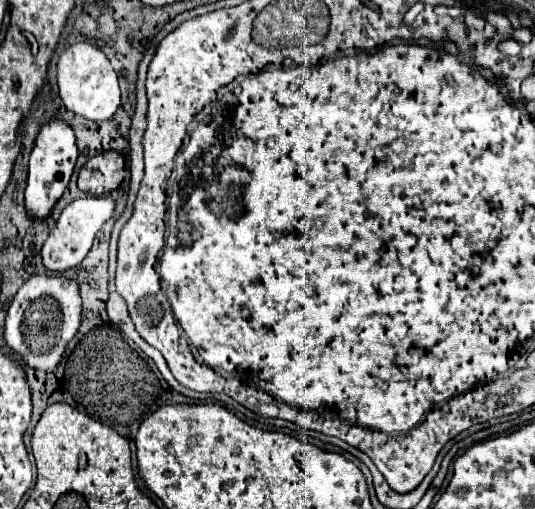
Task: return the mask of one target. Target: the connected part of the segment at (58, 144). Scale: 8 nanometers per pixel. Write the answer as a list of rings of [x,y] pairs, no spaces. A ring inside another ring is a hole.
[[[51,121],[41,127],[35,147],[29,157],[29,179],[27,179],[27,189],[25,189],[25,209],[31,219],[45,221],[51,213],[57,201],[63,197],[67,191],[69,179],[73,175],[73,167],[77,161],[77,145],[75,145],[75,135],[73,129],[63,123],[63,121]]]

